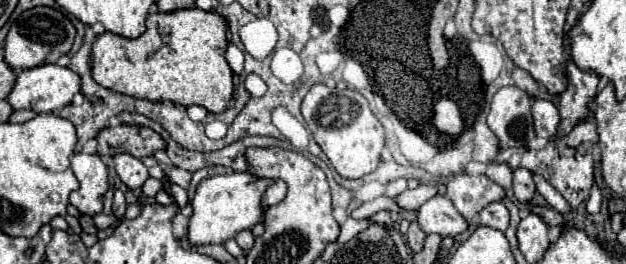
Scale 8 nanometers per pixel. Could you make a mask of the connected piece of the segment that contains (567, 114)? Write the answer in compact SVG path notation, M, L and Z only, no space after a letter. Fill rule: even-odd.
M572 60L566 62L566 78L568 86L560 96L560 128L558 136L564 136L572 130L572 126L590 116L590 102L596 96L598 74L594 70L580 70Z

